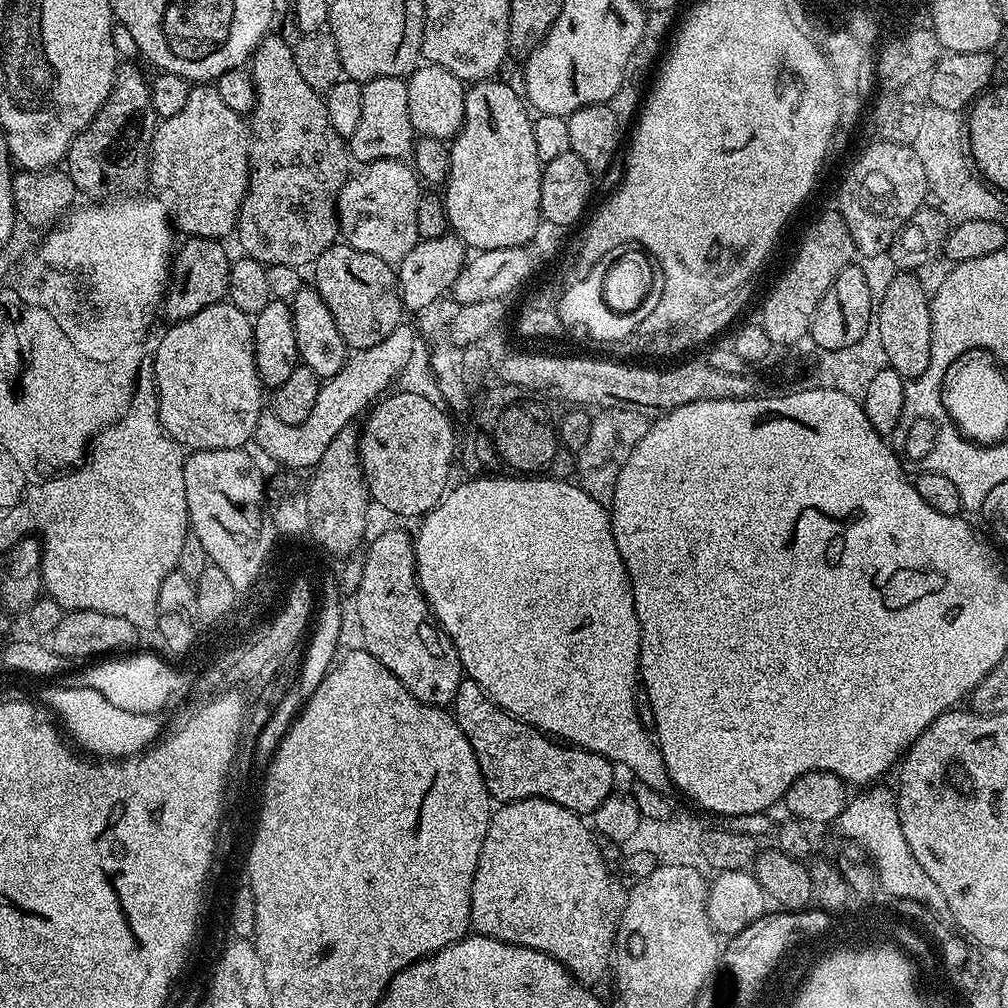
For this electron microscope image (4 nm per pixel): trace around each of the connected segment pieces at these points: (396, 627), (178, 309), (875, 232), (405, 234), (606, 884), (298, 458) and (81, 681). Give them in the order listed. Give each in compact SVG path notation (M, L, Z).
M384 532L374 537L370 544L371 540L367 545L368 553L360 564L360 607L354 611L364 635L363 647L423 704L451 705L462 679L460 659L451 638L437 624L432 607L416 582L413 537L404 532Z
M194 236L183 241L185 244L175 249L170 260L170 275L167 282L168 293L166 294L166 314L169 321L185 320L198 310L206 310L206 306L221 303L228 295L228 270L230 267L230 255L223 248L220 240L211 240Z
M877 139L856 161L840 184L838 211L854 238L854 246L861 257L883 257L890 242L902 226L919 208L925 207L930 196L926 170L916 149L909 145Z
M375 160L373 164L363 165L361 172L349 175L340 188L340 197L336 200L336 219L338 232L343 243L354 250L362 250L366 254L374 254L374 258L382 258L387 264L399 265L410 250L414 250L418 234L418 202L422 195L422 184L413 165L404 160Z
M530 798L529 800L509 800L507 802L501 803L499 807L495 809L492 813L492 817L490 818L490 826L486 830L486 842L482 842L482 854L478 854L478 870L474 874L474 886L472 887L472 897L470 898L470 918L472 919L471 927L475 929L479 935L489 936L490 938L498 938L502 942L506 942L507 944L521 944L522 946L526 946L530 950L538 950L542 954L546 954L550 958L554 958L558 961L559 964L563 966L563 968L568 969L569 972L572 973L573 976L576 977L577 980L580 981L581 984L585 986L595 985L595 980L600 980L604 976L604 971L609 971L610 961L614 956L614 949L616 946L616 922L618 919L618 900L616 904L616 896L612 893L612 882L614 886L614 880L610 877L610 870L606 866L606 862L602 858L602 854L598 850L598 846L596 845L597 837L594 835L593 829L589 827L587 823L583 824L581 813L571 812L570 810L566 810L566 806L558 806L554 802L550 802L549 800L543 800L542 798Z
M402 322L385 340L378 342L378 346L355 349L342 370L321 383L318 402L314 402L314 410L310 410L310 418L306 418L306 422L290 426L277 416L261 414L254 437L254 444L260 447L257 449L263 455L287 461L288 464L316 464L322 454L326 454L334 437L349 427L360 411L363 413L369 406L375 405L393 387L391 384L403 374L404 367L411 362L416 346L418 347L417 329L413 325L411 328L408 322Z
M134 652L123 656L112 656L85 665L84 670L63 673L61 684L67 689L92 689L102 694L108 702L131 713L156 713L168 698L182 696L188 690L186 668L174 668L164 659L154 654Z

